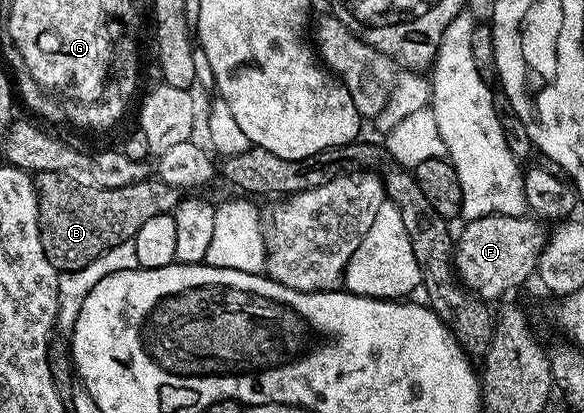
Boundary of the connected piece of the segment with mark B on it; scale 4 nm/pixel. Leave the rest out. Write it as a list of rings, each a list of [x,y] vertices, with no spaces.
[[[44,172],[34,178],[34,187],[38,190],[40,244],[59,272],[84,268],[121,242],[133,240],[152,216],[171,213],[180,201],[179,191],[161,180],[97,190],[95,186],[76,186],[56,172]]]

